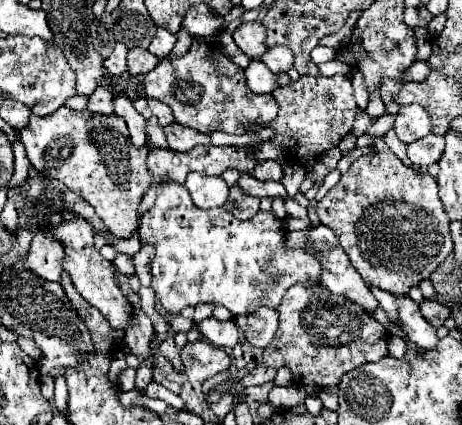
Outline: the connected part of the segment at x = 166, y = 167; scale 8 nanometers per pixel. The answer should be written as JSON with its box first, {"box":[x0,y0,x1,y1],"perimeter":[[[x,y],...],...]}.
{"box":[139,146,257,216],"perimeter":[[[195,146],[195,148],[189,150],[189,152],[175,152],[175,150],[169,150],[169,148],[149,148],[149,154],[147,154],[147,168],[149,168],[149,172],[151,172],[151,186],[147,188],[147,192],[145,192],[143,198],[141,198],[139,216],[143,216],[143,214],[155,204],[155,190],[157,190],[163,182],[167,182],[167,178],[171,178],[173,182],[183,184],[189,172],[199,172],[199,174],[205,174],[205,176],[221,176],[221,172],[223,172],[225,168],[237,168],[239,172],[249,172],[255,164],[257,164],[257,162],[255,162],[253,148]]]}

